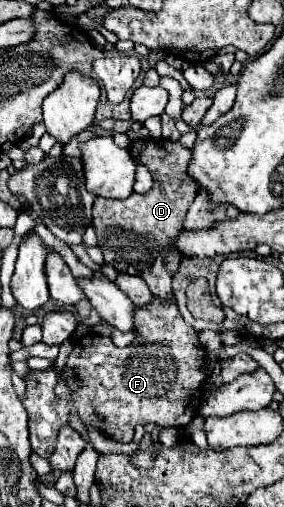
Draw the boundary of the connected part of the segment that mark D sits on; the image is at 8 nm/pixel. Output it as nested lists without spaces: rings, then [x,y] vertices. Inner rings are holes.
[[[135,140],[135,142],[131,142],[129,150],[141,164],[145,164],[151,170],[153,188],[147,194],[133,192],[129,198],[115,198],[115,200],[97,198],[95,200],[95,204],[93,204],[93,226],[95,226],[97,238],[99,238],[97,246],[101,248],[101,252],[105,256],[105,264],[115,266],[119,272],[141,276],[147,282],[149,290],[159,300],[175,302],[175,296],[173,296],[173,290],[171,290],[171,278],[179,268],[181,256],[173,254],[173,250],[167,248],[167,242],[181,232],[183,222],[185,222],[185,214],[187,214],[189,206],[193,204],[197,190],[199,190],[197,182],[193,182],[193,178],[189,178],[189,174],[187,174],[189,158],[191,158],[193,152],[189,148],[185,148],[181,142],[169,142],[169,140],[157,140],[157,142],[155,140]]]

